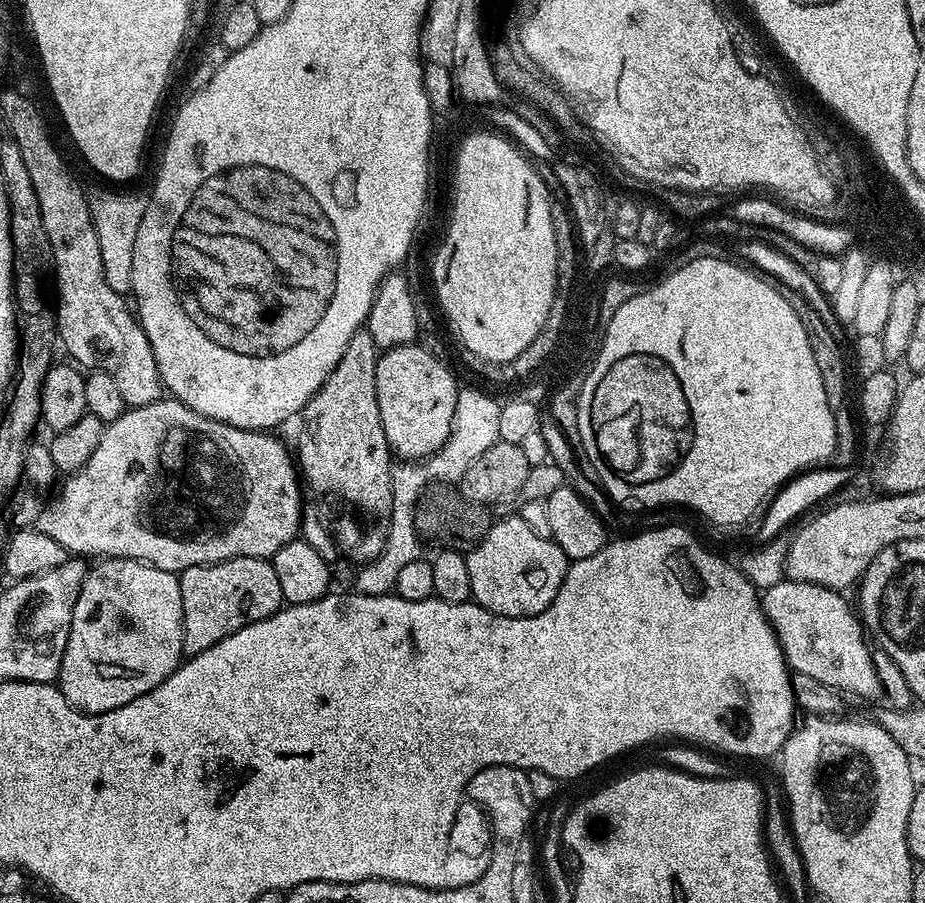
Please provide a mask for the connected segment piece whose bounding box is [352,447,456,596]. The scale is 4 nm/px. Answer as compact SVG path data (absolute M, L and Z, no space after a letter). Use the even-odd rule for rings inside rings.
M440 448L434 455L422 461L395 461L391 470L391 522L383 552L371 565L365 567L364 572L358 575L353 591L364 596L389 595L396 587L399 573L409 562L421 559L422 541L413 524L414 510L420 494L424 492L429 483L450 482L455 479L452 468L448 468L448 460L444 460L444 448Z

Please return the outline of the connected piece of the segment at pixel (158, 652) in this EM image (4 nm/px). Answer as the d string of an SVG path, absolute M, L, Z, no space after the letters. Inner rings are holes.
M104 558L100 564L89 571L88 577L82 582L82 590L78 594L78 602L74 602L72 611L72 625L70 626L70 638L66 642L64 657L60 663L60 675L58 687L60 693L72 703L80 712L86 712L93 716L103 712L113 712L130 702L134 698L142 698L150 690L154 690L166 678L170 678L173 672L180 667L185 659L184 655L184 619L182 618L182 590L180 589L180 578L177 573L167 572L156 568L152 564L143 564L140 560L118 560L115 558Z

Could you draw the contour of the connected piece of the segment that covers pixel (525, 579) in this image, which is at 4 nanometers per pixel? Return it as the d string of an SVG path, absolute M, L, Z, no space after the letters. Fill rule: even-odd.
M508 516L505 520L497 519L492 529L482 538L482 542L467 553L467 558L472 600L496 616L542 614L542 610L546 610L546 606L554 602L554 594L558 594L570 563L568 555L554 541L547 535L539 536L526 521L519 520L516 516Z

